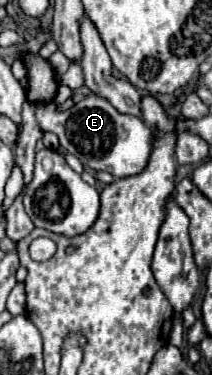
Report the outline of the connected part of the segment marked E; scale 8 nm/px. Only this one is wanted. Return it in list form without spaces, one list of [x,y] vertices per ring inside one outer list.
[[[93,93],[63,113],[59,113],[53,103],[39,105],[35,117],[39,127],[43,131],[53,131],[59,137],[61,147],[75,155],[85,169],[109,171],[119,179],[135,175],[147,165],[153,143],[153,129],[137,117],[117,113],[105,99]]]

